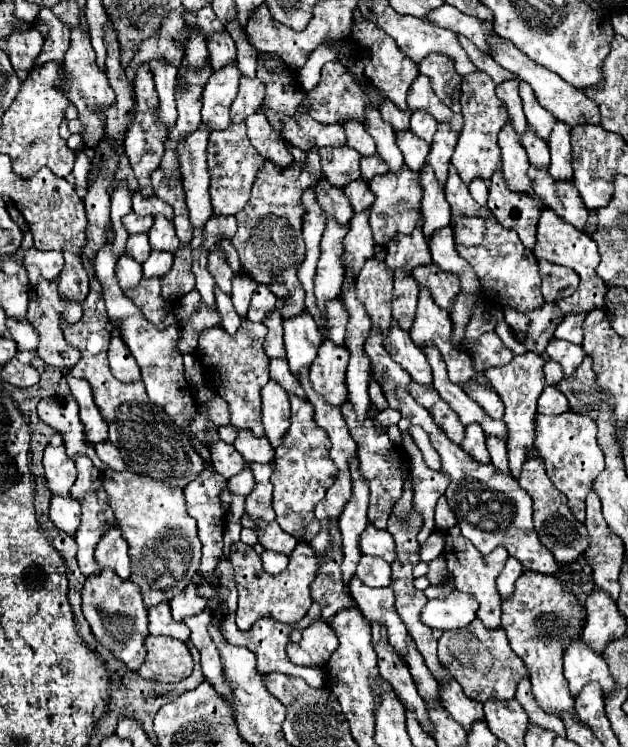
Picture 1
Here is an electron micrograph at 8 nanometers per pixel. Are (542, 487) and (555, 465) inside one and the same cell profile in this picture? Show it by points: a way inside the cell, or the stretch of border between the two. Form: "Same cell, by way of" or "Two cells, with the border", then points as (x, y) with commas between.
Two cells, with the border (534, 447), (539, 450), (547, 477), (554, 486), (558, 487), (560, 492), (566, 495), (567, 505), (572, 514), (580, 522), (585, 523)

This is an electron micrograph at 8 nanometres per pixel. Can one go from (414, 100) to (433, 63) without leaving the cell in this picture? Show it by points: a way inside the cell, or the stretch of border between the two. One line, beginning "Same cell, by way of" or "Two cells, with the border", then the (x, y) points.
Two cells, with the border (419, 73), (425, 74), (430, 78), (436, 96), (450, 110), (453, 110), (455, 113), (461, 113)

